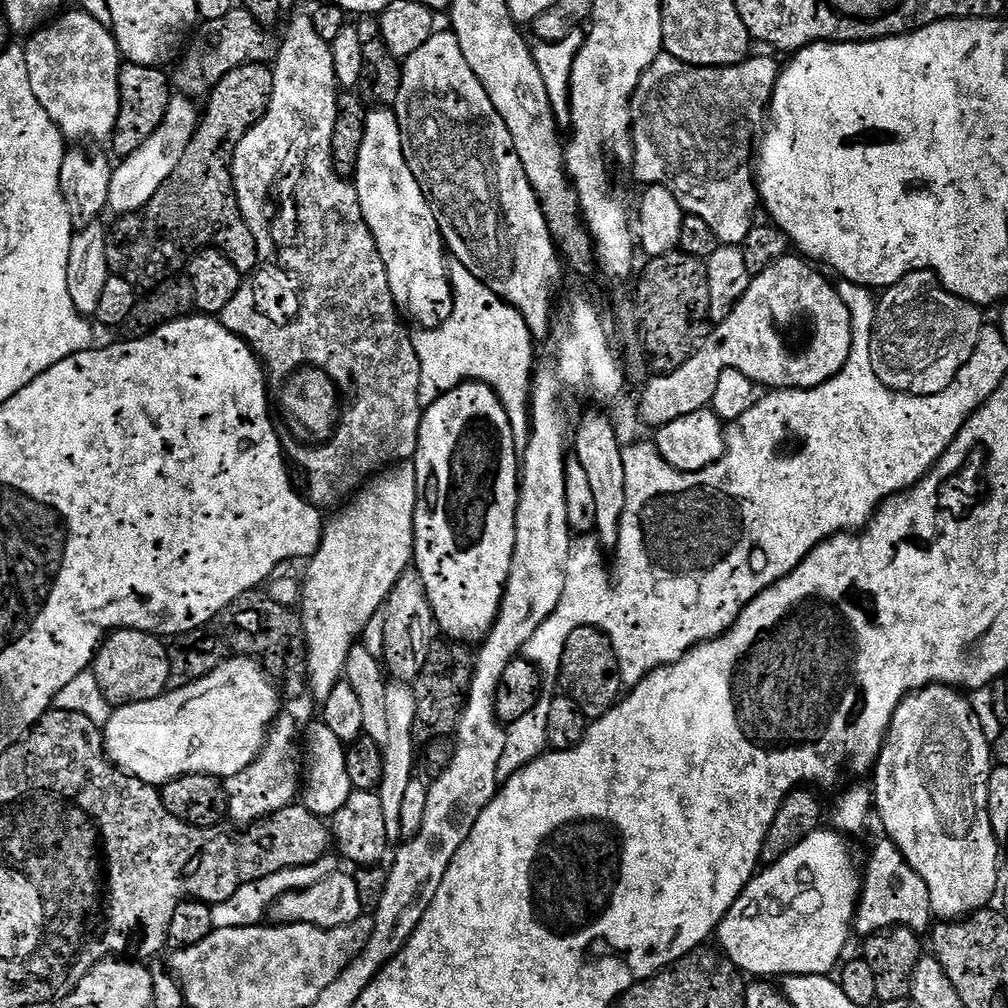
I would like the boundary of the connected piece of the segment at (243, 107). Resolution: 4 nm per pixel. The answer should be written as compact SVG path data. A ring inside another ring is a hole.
M245 64L226 74L207 97L208 109L203 109L202 119L196 125L194 138L190 138L190 146L186 146L186 154L182 162L174 168L174 174L158 186L158 194L146 202L137 212L126 212L113 228L107 229L106 258L111 275L126 278L130 286L138 290L157 288L170 276L179 275L192 260L194 253L201 248L212 245L226 254L234 266L238 266L241 274L252 274L257 271L260 255L256 249L256 239L252 237L250 226L241 216L236 191L232 185L232 155L250 129L265 116L273 96L273 72L269 65Z

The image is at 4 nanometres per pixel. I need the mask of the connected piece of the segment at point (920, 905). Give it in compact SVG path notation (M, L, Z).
M880 838L868 856L868 869L863 869L862 872L860 902L856 906L854 921L855 931L861 932L861 937L864 938L886 932L890 928L909 928L917 934L924 934L929 931L933 920L934 913L926 882L922 882L920 875L908 865L894 841Z

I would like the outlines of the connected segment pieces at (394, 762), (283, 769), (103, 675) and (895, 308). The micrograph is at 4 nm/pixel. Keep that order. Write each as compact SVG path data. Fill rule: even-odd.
M404 682L389 683L386 690L387 733L386 742L382 746L384 761L382 762L382 782L378 791L386 821L386 834L389 841L392 842L400 840L402 801L406 789L410 787L410 782L414 778L415 772L412 771L415 768L417 771L418 768L418 745L412 736L414 734L415 709L416 703L411 687Z
M281 714L264 737L264 749L256 760L238 774L227 777L228 816L236 819L240 826L251 826L257 820L265 820L278 810L297 803L302 792L302 744L296 739L302 732L296 729L296 720Z
M117 628L109 631L95 649L90 671L98 678L102 694L106 694L106 698L114 706L146 702L169 691L170 661L165 641L136 628Z
M929 271L912 272L894 286L883 289L870 324L870 362L874 366L874 374L878 374L878 382L882 382L882 386L892 392L911 396L942 394L942 390L954 382L958 370L970 362L978 346L980 332L986 327L986 320L980 312L983 311L977 305L941 287L935 275Z

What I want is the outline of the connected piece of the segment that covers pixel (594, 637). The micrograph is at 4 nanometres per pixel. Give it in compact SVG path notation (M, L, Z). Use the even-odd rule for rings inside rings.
M599 627L576 628L574 634L570 634L570 638L566 638L566 646L562 650L560 659L558 684L563 695L578 702L578 710L582 710L582 714L588 717L589 721L606 715L621 699L622 681L618 654L614 650L610 638L606 633L601 632Z

